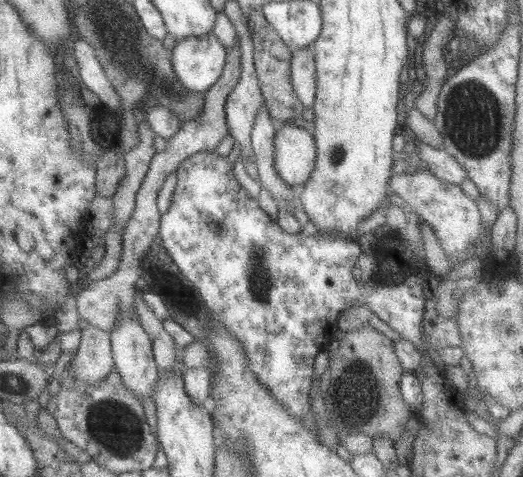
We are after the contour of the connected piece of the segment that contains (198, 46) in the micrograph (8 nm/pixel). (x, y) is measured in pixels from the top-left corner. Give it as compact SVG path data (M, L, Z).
M213 32L205 37L178 40L172 50L177 77L189 91L207 93L224 74L228 62L227 47Z

